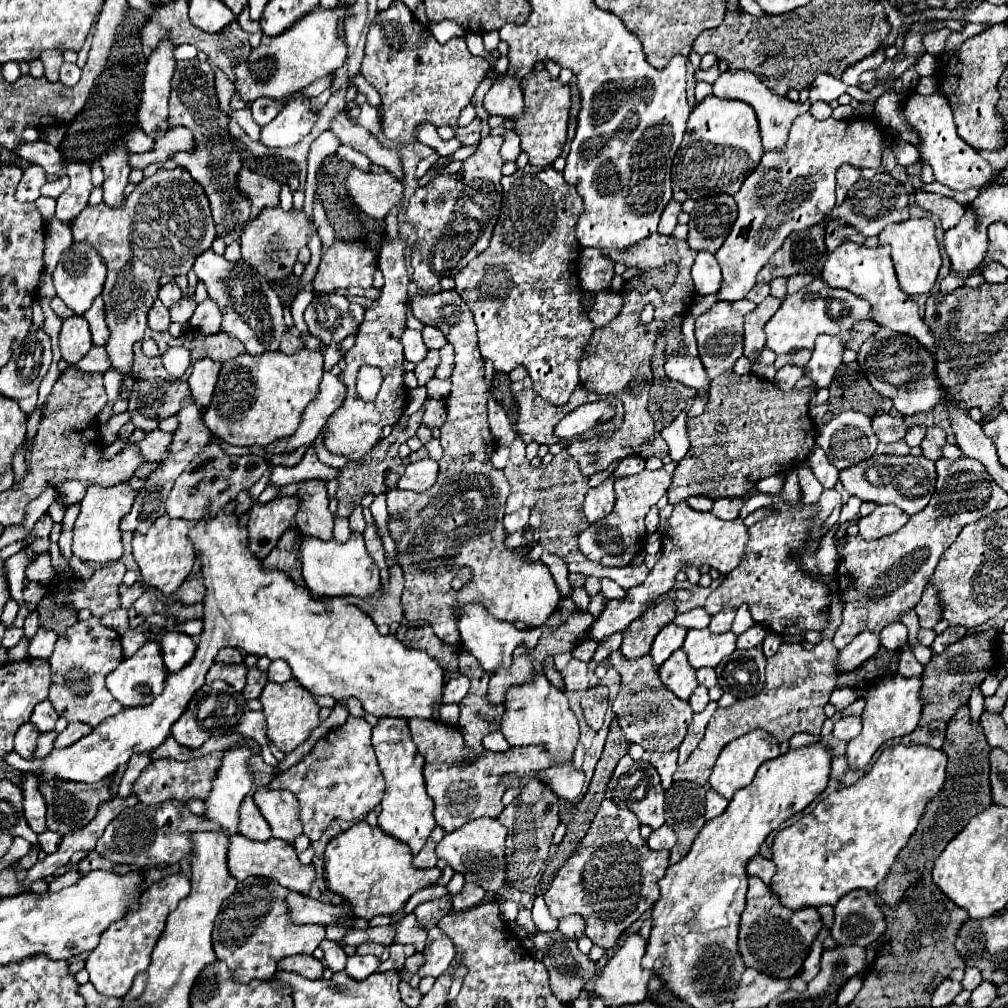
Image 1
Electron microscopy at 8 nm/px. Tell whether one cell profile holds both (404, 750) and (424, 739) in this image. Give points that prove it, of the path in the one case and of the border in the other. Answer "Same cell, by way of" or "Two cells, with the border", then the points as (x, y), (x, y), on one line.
Two cells, with the border (408, 721), (412, 741), (415, 743), (417, 750), (424, 756), (426, 791), (434, 802), (433, 816), (435, 817), (436, 824)

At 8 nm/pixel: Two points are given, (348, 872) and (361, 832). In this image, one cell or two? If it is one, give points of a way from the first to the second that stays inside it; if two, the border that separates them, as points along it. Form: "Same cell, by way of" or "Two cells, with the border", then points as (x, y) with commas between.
Same cell, by way of (350, 851)

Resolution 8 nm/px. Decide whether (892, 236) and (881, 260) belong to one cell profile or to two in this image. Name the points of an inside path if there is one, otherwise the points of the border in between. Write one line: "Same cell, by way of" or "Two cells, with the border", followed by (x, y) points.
Two cells, with the border (879, 245), (891, 247), (891, 258), (899, 286), (905, 294), (911, 297)

